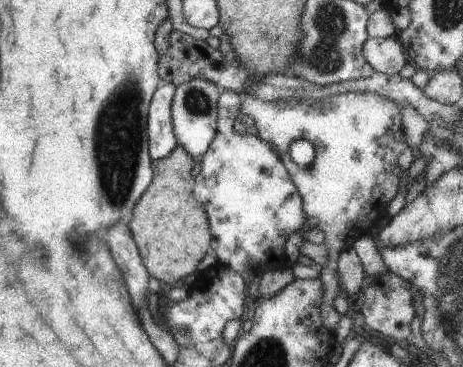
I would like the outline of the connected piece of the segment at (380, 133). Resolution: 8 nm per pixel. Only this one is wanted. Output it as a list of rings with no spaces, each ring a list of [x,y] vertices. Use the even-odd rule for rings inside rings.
[[[346,92],[322,97],[322,99],[280,99],[276,101],[262,101],[252,95],[245,95],[240,103],[240,115],[248,115],[253,119],[256,136],[272,147],[280,161],[284,164],[290,181],[296,186],[296,191],[302,200],[305,220],[310,228],[316,227],[325,235],[323,241],[328,251],[328,261],[319,271],[319,279],[324,289],[324,301],[320,303],[320,319],[322,325],[332,331],[336,329],[340,315],[334,310],[332,300],[340,293],[338,279],[336,279],[336,263],[343,248],[350,247],[352,239],[363,232],[369,232],[372,227],[385,217],[386,207],[400,183],[400,175],[413,162],[410,147],[406,145],[404,132],[400,125],[401,108],[376,93]],[[294,139],[306,139],[314,147],[314,161],[307,166],[299,166],[290,159],[288,146]]]

